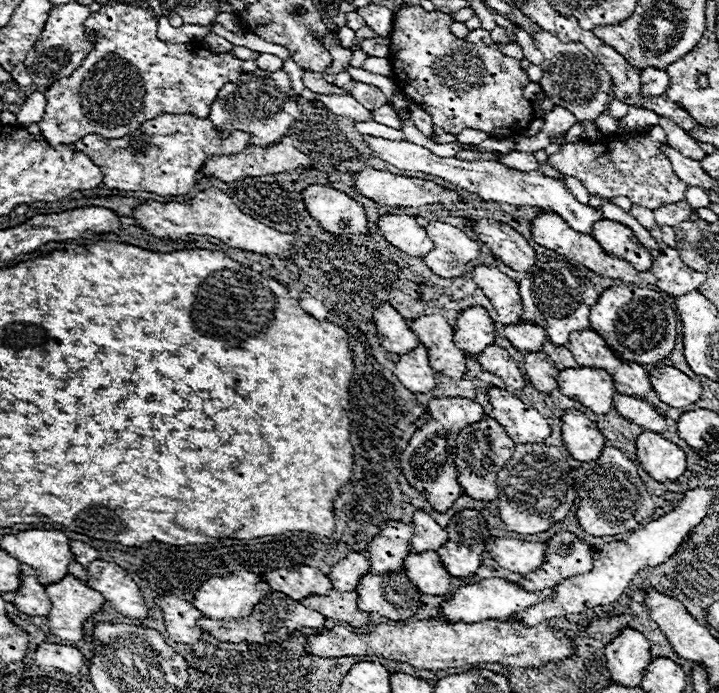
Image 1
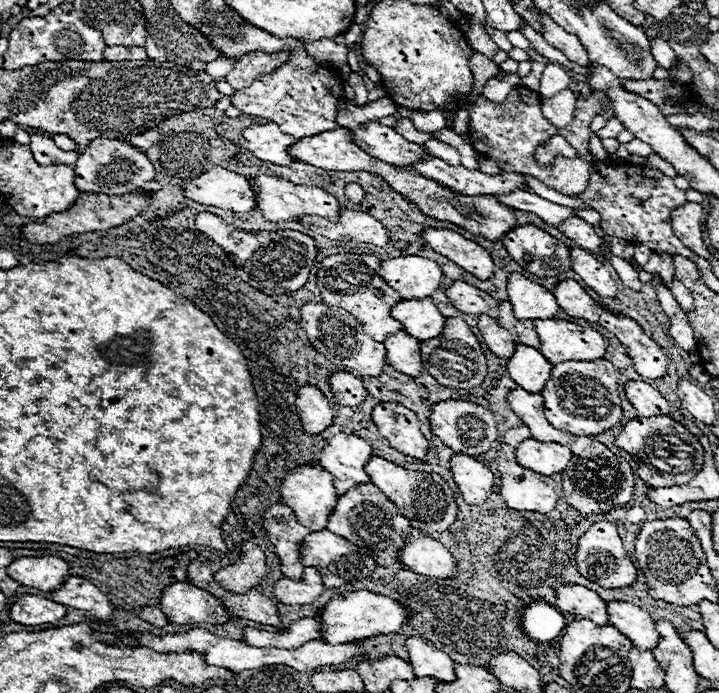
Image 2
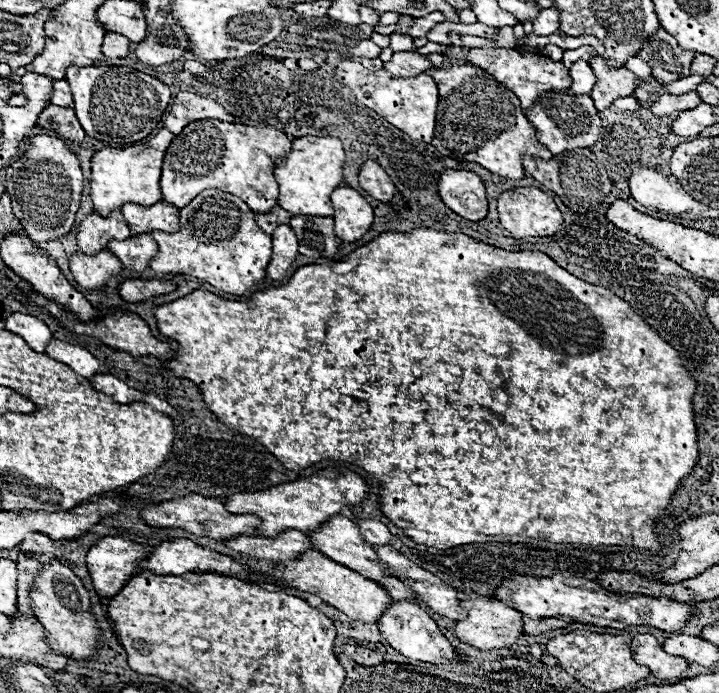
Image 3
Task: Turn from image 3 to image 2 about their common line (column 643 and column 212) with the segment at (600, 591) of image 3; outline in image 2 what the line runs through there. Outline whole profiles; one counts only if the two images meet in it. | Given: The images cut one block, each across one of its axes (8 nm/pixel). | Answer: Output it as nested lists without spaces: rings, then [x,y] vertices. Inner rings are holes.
[[[176,582],[162,590],[162,612],[172,624],[196,624],[206,622],[212,626],[226,624],[230,620],[226,608],[210,592],[186,582]]]

